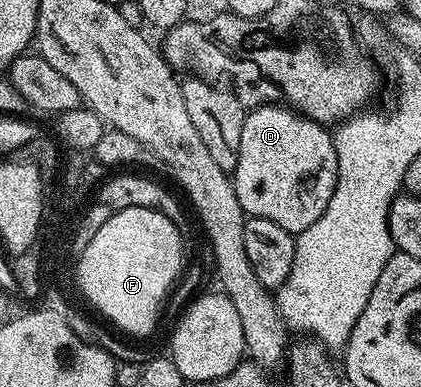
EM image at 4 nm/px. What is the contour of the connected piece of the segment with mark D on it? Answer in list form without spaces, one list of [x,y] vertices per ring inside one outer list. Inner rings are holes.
[[[275,103],[252,108],[244,116],[241,127],[241,151],[233,180],[235,194],[248,218],[267,219],[277,223],[292,235],[298,235],[305,231],[305,227],[313,227],[313,223],[321,219],[325,207],[329,207],[329,199],[333,199],[338,178],[335,138],[324,126],[302,117],[297,111],[280,107]]]

